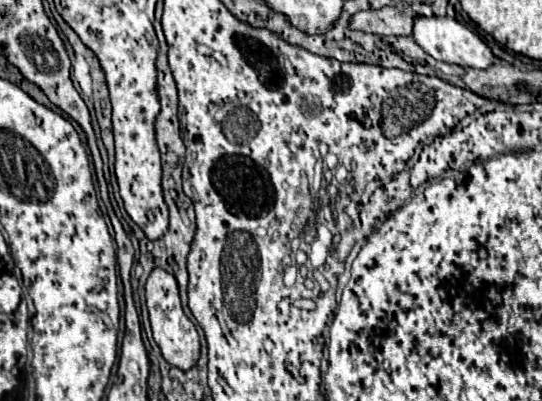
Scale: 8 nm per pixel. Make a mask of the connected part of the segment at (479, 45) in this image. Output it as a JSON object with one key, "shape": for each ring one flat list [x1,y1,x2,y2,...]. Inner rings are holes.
{"shape":[[418,17,414,23,412,37,436,61,446,61,446,63,454,63,454,65,462,65,462,67,468,65,474,69,488,69,498,61,496,55,492,53,492,49,476,33,472,33,468,27,460,25,456,19,450,19,450,17,430,17,430,19]]}

